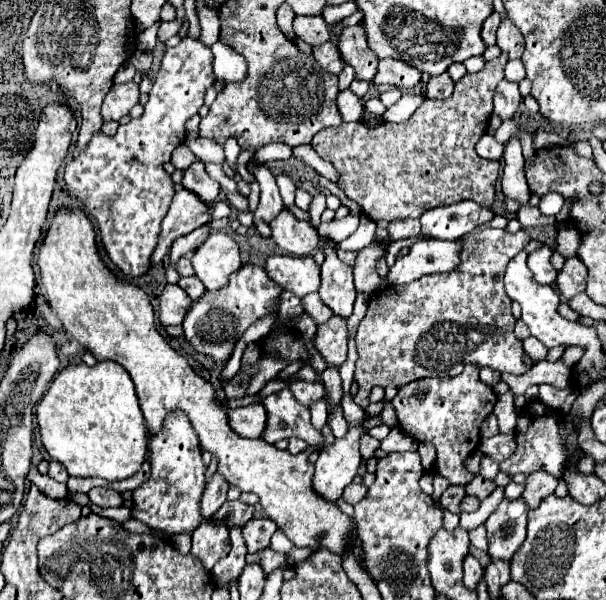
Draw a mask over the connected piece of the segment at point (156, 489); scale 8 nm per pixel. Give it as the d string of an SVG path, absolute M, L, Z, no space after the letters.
M170 412L164 420L164 428L156 436L148 436L146 462L150 464L152 476L132 492L132 518L146 524L150 530L162 532L166 536L194 532L200 522L200 496L206 488L206 464L202 462L200 444L188 416L184 412Z

